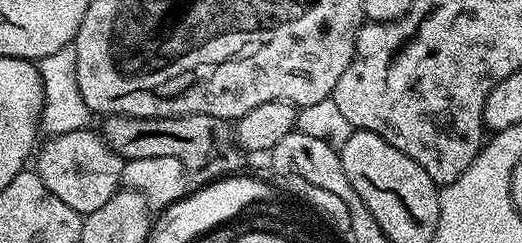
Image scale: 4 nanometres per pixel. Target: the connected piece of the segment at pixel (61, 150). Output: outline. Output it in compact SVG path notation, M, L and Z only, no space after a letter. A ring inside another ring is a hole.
M82 129L49 137L48 143L34 154L34 171L42 184L81 216L94 212L112 198L114 184L121 179L125 164L125 159L107 145L103 137L91 136L89 132Z

